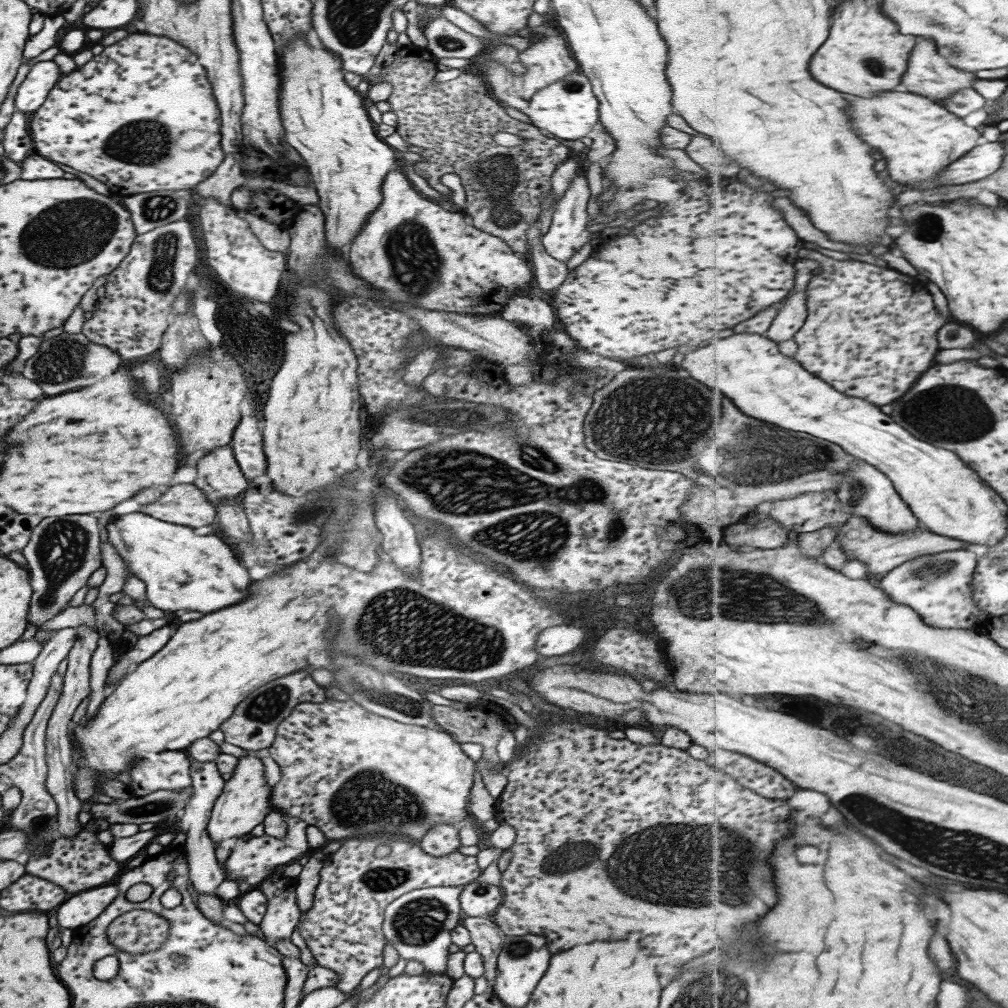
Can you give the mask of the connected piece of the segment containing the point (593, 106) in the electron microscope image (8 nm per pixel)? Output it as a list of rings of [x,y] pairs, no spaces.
[[[575,70],[563,76],[563,79],[535,91],[527,105],[525,116],[534,128],[547,136],[553,134],[555,139],[573,141],[587,136],[591,128],[597,125],[598,102],[592,93],[589,79],[579,70]]]

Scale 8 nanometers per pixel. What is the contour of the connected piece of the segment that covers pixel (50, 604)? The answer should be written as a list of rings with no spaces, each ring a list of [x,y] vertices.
[[[72,514],[42,518],[31,530],[27,544],[20,550],[26,560],[32,590],[27,623],[43,627],[43,623],[67,607],[73,594],[87,584],[87,579],[102,569],[99,555],[97,516]]]

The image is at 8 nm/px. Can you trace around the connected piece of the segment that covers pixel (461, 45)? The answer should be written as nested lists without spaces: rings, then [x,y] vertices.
[[[445,17],[433,18],[429,22],[425,22],[423,26],[423,34],[427,40],[426,51],[430,52],[435,60],[439,58],[476,58],[479,52],[484,48],[485,40],[481,37],[473,36],[461,28],[447,21]]]

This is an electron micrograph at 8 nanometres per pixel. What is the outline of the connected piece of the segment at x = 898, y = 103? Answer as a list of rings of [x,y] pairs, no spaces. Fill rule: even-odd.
[[[893,90],[877,93],[873,97],[851,95],[847,98],[849,98],[847,114],[853,124],[853,130],[857,132],[857,136],[863,142],[876,148],[876,151],[883,156],[886,161],[885,174],[897,182],[915,185],[917,189],[940,186],[937,179],[939,179],[941,171],[947,170],[951,163],[961,159],[963,155],[969,154],[969,151],[972,151],[983,141],[981,128],[967,126],[960,116],[949,112],[946,106],[939,106],[939,103],[929,100],[919,93]]]

